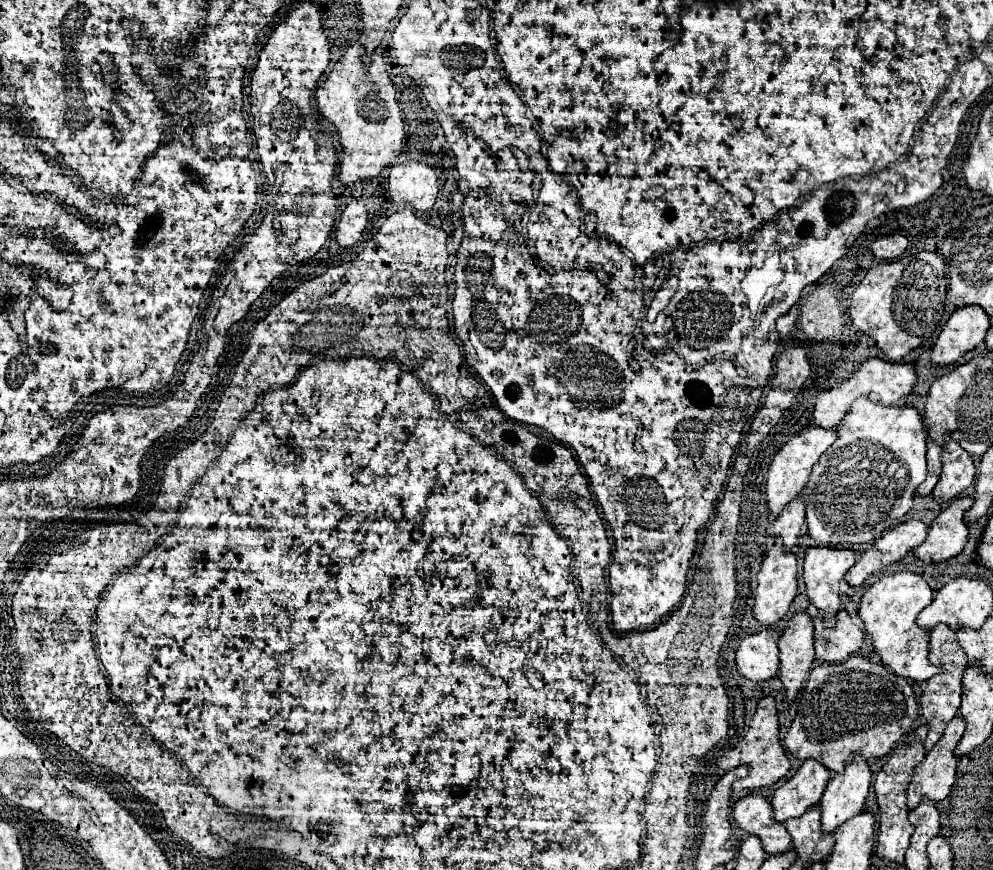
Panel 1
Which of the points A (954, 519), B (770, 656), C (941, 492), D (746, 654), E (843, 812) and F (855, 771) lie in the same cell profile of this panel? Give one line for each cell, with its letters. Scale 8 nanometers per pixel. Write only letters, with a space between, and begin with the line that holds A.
A
B D
C
E F

